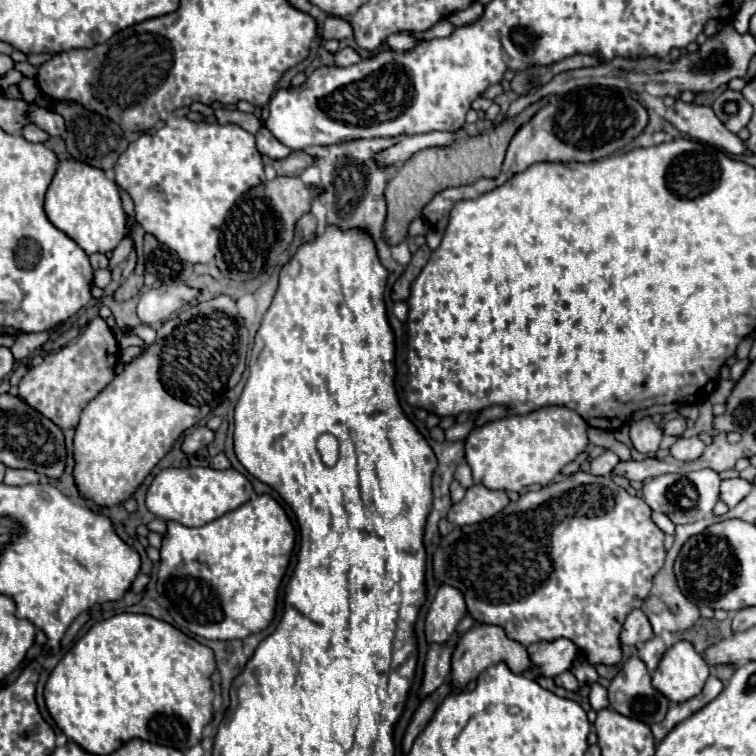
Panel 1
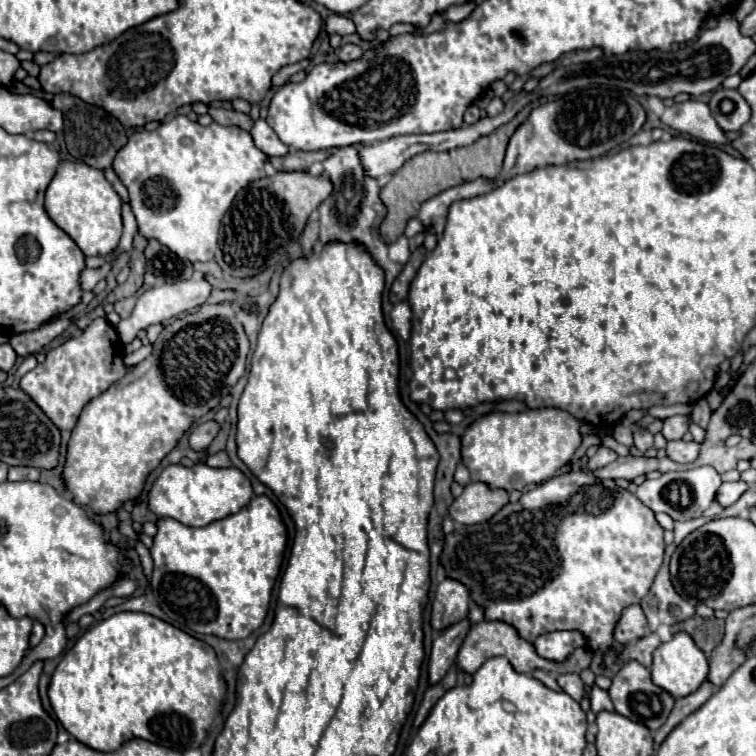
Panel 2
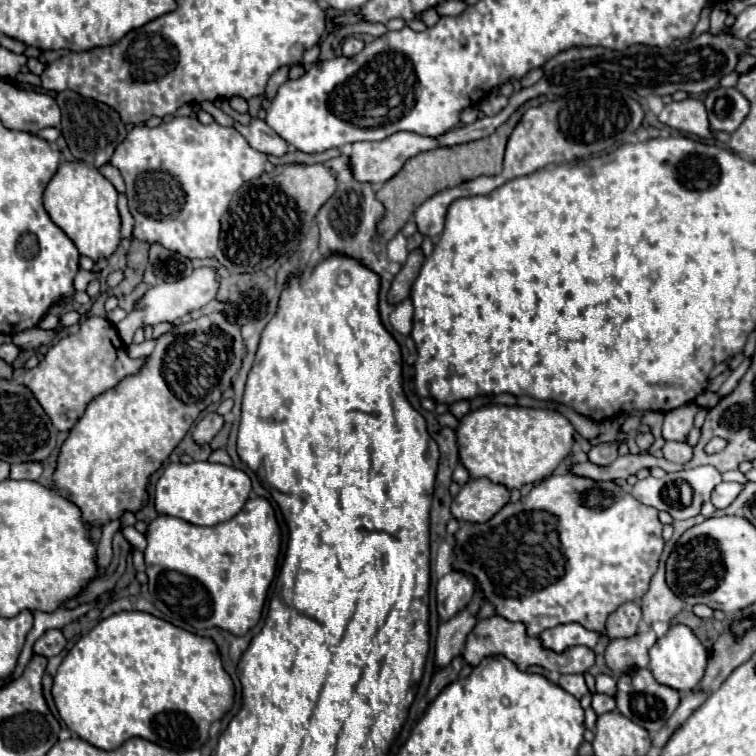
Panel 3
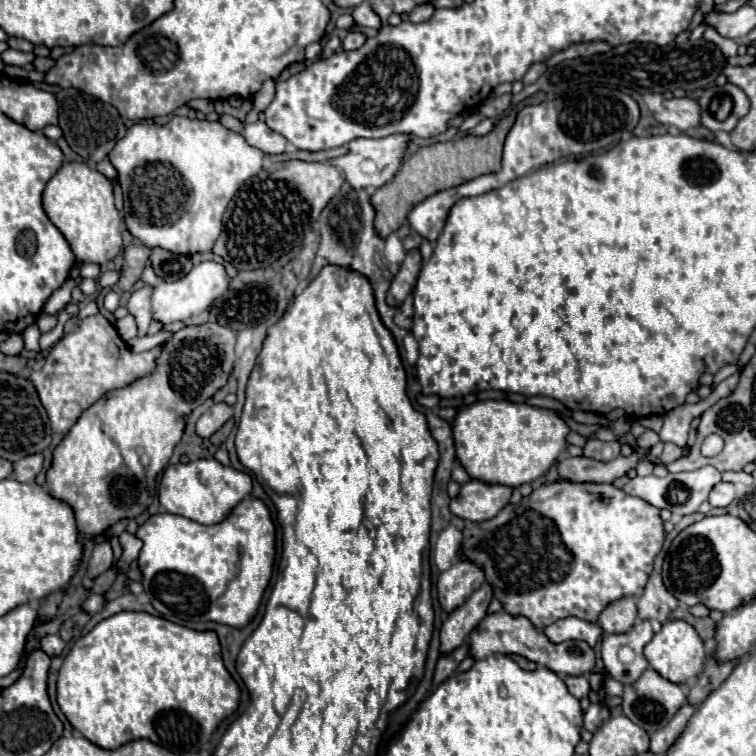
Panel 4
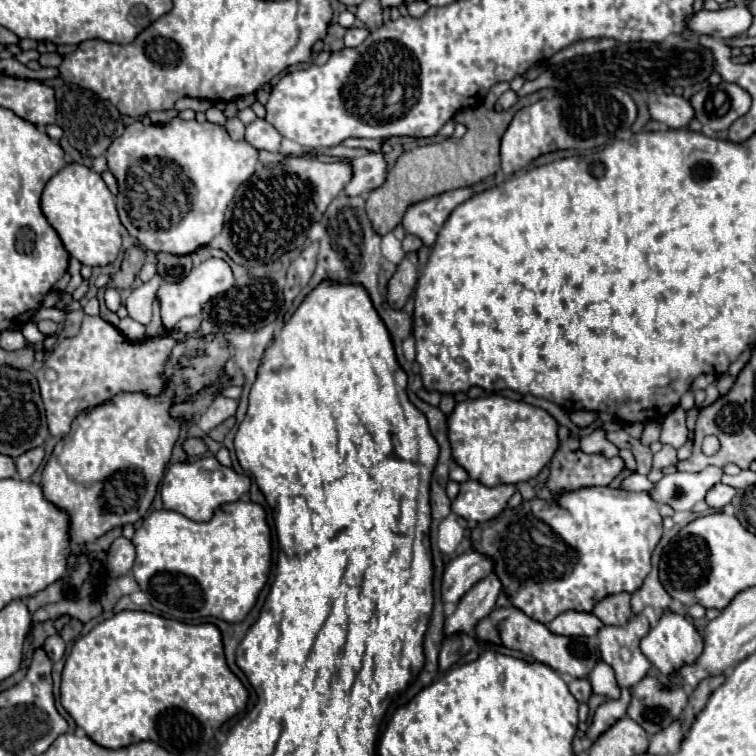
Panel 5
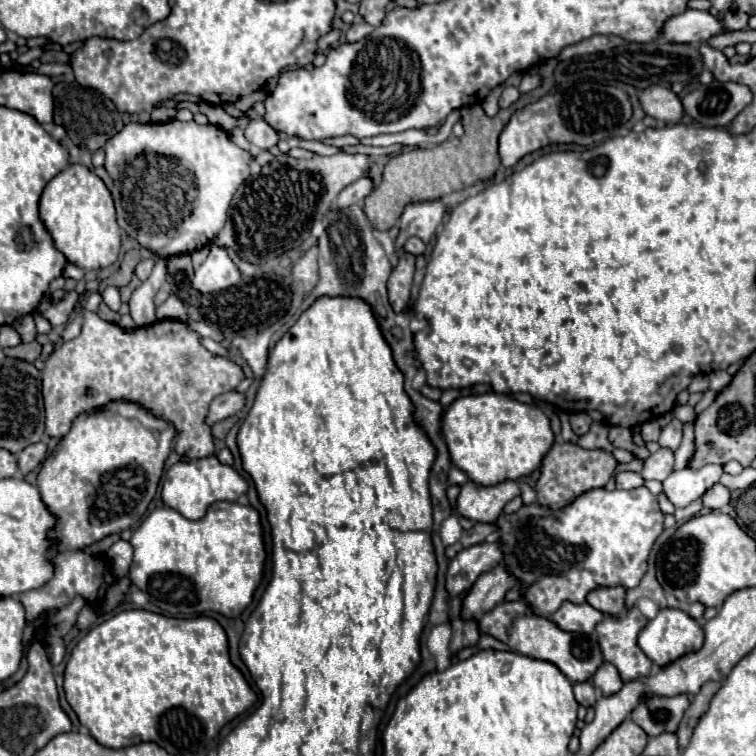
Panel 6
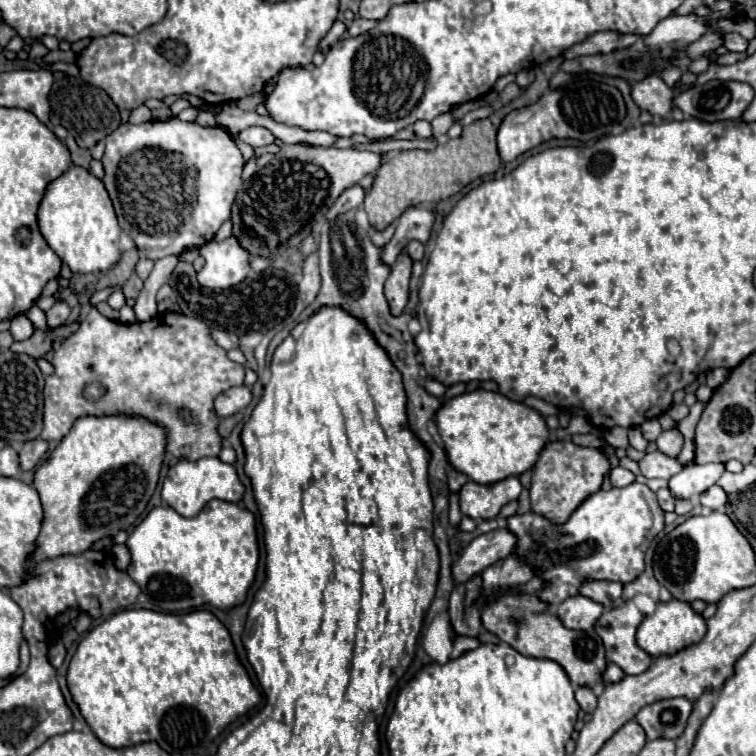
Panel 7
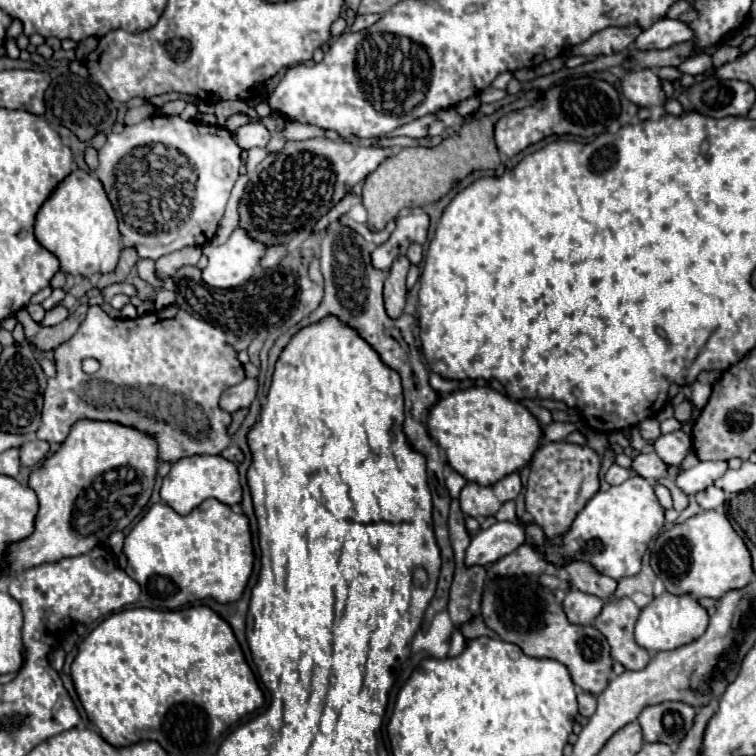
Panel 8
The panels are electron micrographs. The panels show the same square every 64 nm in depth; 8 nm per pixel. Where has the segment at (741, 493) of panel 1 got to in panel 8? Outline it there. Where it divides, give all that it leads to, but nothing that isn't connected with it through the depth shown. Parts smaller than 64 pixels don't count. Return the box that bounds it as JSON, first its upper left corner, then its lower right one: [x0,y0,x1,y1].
[696,486,724,510]

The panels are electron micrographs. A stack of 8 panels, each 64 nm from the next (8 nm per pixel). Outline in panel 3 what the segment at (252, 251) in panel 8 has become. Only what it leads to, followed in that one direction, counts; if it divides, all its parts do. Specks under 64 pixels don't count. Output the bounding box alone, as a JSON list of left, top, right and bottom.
[116,266,220,344]

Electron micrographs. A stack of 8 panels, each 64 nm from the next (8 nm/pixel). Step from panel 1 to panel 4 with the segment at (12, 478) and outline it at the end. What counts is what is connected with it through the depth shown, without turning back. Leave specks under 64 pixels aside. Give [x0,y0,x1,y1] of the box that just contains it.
[14,454,42,482]

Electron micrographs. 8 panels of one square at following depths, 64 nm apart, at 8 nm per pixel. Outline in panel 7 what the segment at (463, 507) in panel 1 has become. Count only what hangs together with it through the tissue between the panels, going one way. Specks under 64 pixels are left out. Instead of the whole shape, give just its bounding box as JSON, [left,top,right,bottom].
[460,476,522,520]

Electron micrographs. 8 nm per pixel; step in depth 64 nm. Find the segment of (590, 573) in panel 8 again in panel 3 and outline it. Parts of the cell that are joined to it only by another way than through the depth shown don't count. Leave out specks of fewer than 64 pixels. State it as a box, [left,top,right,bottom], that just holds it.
[606,602,642,638]

